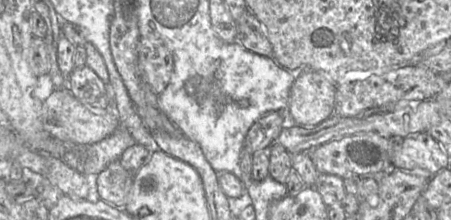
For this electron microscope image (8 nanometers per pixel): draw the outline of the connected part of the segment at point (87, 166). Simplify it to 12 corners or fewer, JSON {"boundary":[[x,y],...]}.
{"boundary":[[119,126],[97,143],[66,148],[60,158],[98,175],[136,142]]}

